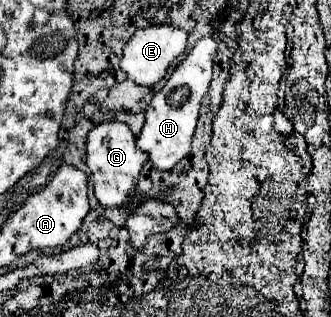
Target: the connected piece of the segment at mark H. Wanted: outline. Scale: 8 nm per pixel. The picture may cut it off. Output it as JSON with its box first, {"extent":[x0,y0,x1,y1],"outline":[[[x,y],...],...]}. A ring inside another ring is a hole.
{"extent":[136,38,218,170],"outline":[[[202,38],[196,42],[196,46],[188,52],[188,56],[176,66],[166,86],[152,98],[148,110],[146,110],[146,124],[142,128],[142,134],[136,140],[136,146],[144,152],[148,152],[150,162],[158,170],[170,170],[176,162],[180,162],[184,156],[190,154],[192,136],[196,130],[198,110],[204,94],[208,92],[210,80],[212,80],[212,66],[214,66],[214,54],[218,50],[218,44],[214,38]]]}

